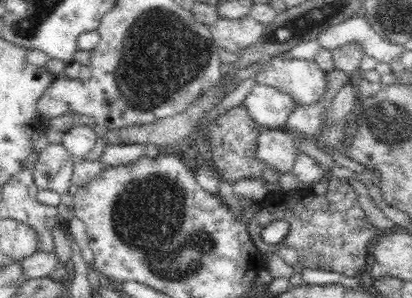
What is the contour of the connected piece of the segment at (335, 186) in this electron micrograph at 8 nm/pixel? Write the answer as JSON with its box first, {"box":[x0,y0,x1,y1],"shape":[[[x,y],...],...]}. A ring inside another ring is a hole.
{"box":[249,178,379,277],"shape":[[[331,178],[329,191],[323,197],[316,197],[313,190],[284,190],[281,186],[258,202],[261,213],[249,224],[250,234],[257,249],[263,253],[277,252],[281,247],[293,247],[303,267],[337,272],[347,277],[364,274],[370,265],[367,261],[367,245],[376,239],[379,229],[369,221],[358,203],[357,193],[346,179]],[[285,220],[289,231],[278,243],[267,244],[261,238],[261,231],[272,221]]]}

